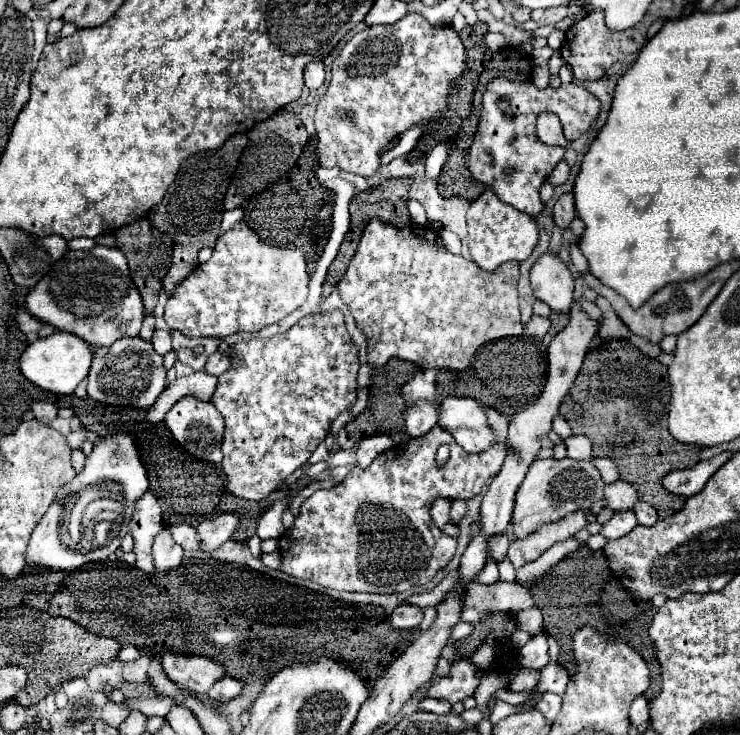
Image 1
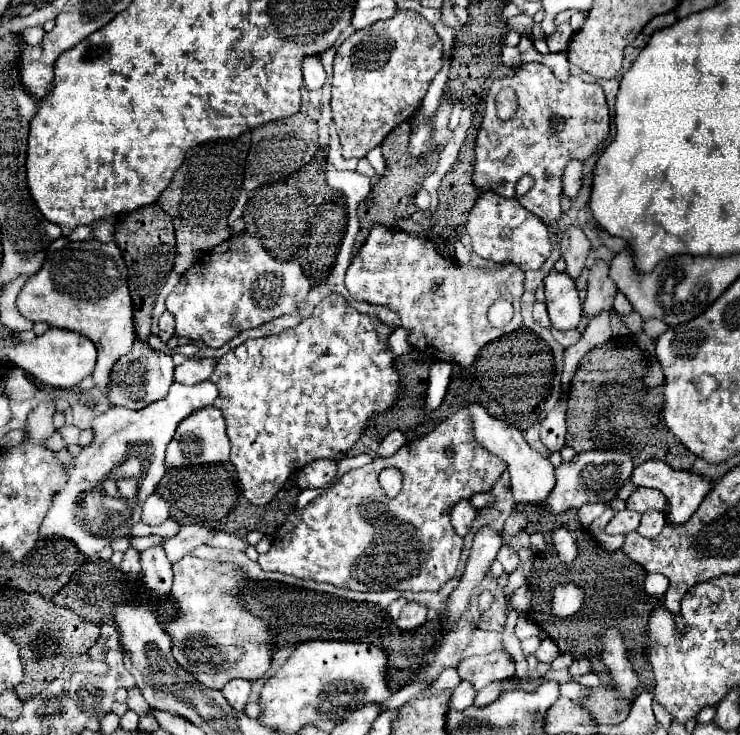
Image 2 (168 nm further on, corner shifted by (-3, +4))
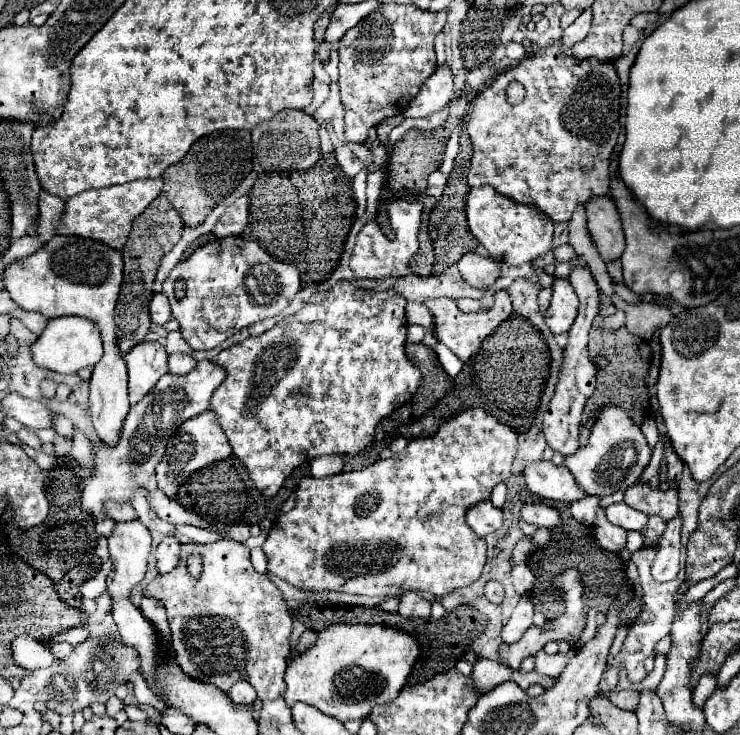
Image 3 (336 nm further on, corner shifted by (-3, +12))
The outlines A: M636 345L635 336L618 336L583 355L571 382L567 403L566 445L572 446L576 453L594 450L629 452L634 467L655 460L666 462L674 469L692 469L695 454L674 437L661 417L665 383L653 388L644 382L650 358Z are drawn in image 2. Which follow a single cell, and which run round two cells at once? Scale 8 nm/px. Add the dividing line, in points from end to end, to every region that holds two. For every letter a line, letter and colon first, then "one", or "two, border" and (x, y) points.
A: one

